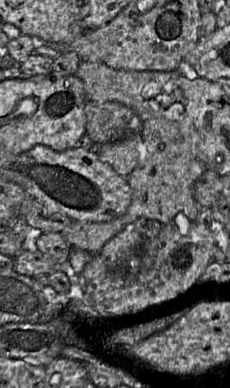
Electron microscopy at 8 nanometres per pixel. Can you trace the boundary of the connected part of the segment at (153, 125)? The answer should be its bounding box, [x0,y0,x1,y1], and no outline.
[61,59,205,254]

